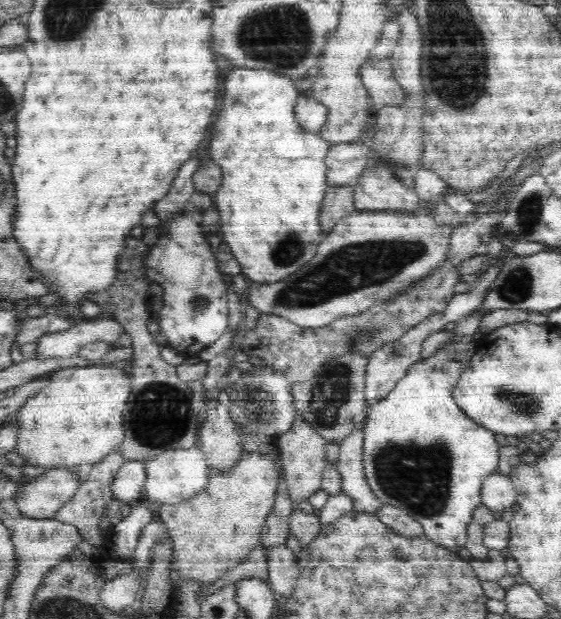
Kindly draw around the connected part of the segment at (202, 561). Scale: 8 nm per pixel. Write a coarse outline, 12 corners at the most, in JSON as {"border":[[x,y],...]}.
{"border":[[279,451],[244,453],[161,505],[175,582],[215,583],[260,545]]}

